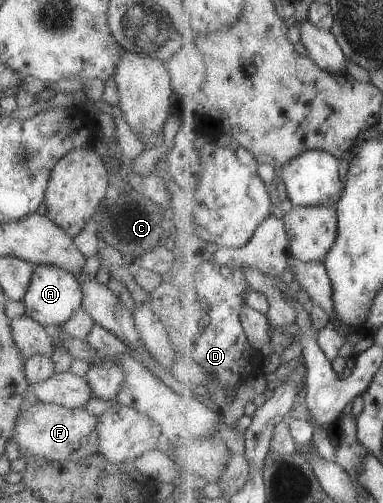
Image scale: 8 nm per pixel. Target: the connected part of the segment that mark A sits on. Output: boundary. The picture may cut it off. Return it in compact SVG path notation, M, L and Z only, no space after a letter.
M34 265L29 287L23 296L24 314L46 329L56 329L81 308L83 299L76 276L51 265Z

